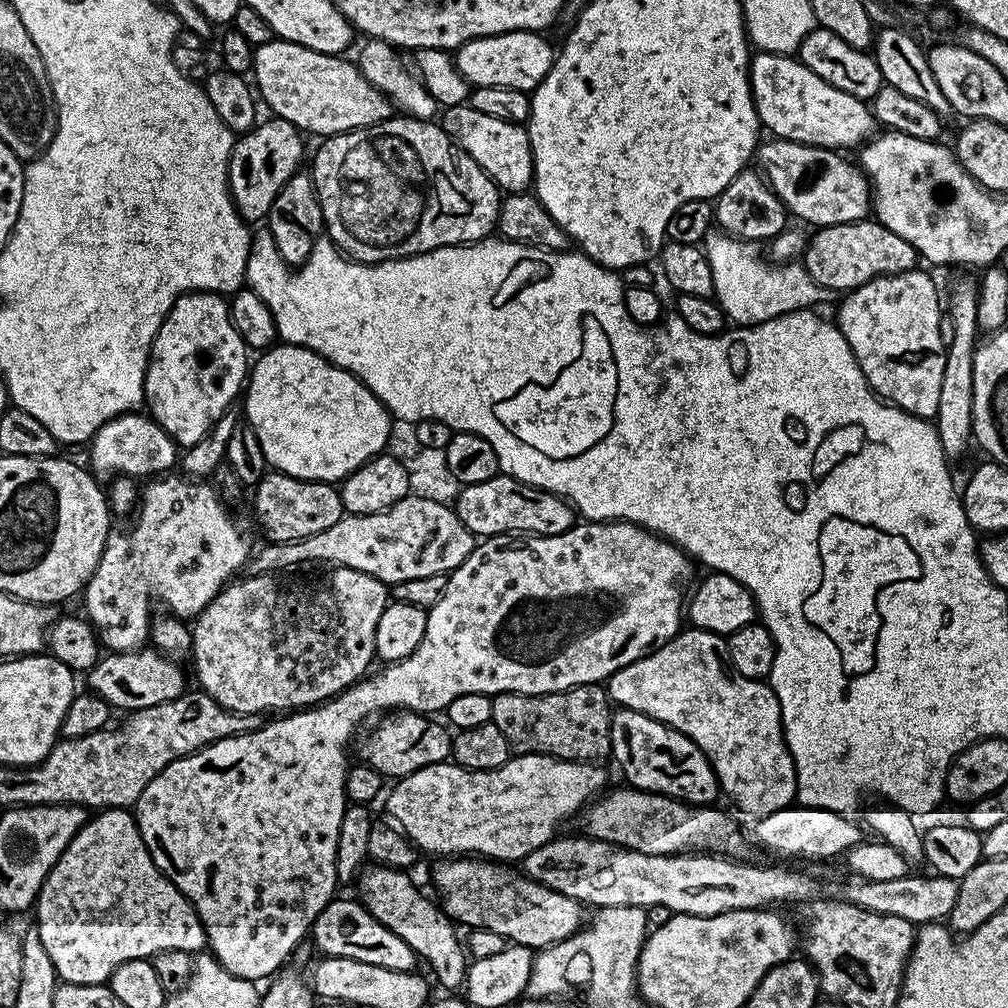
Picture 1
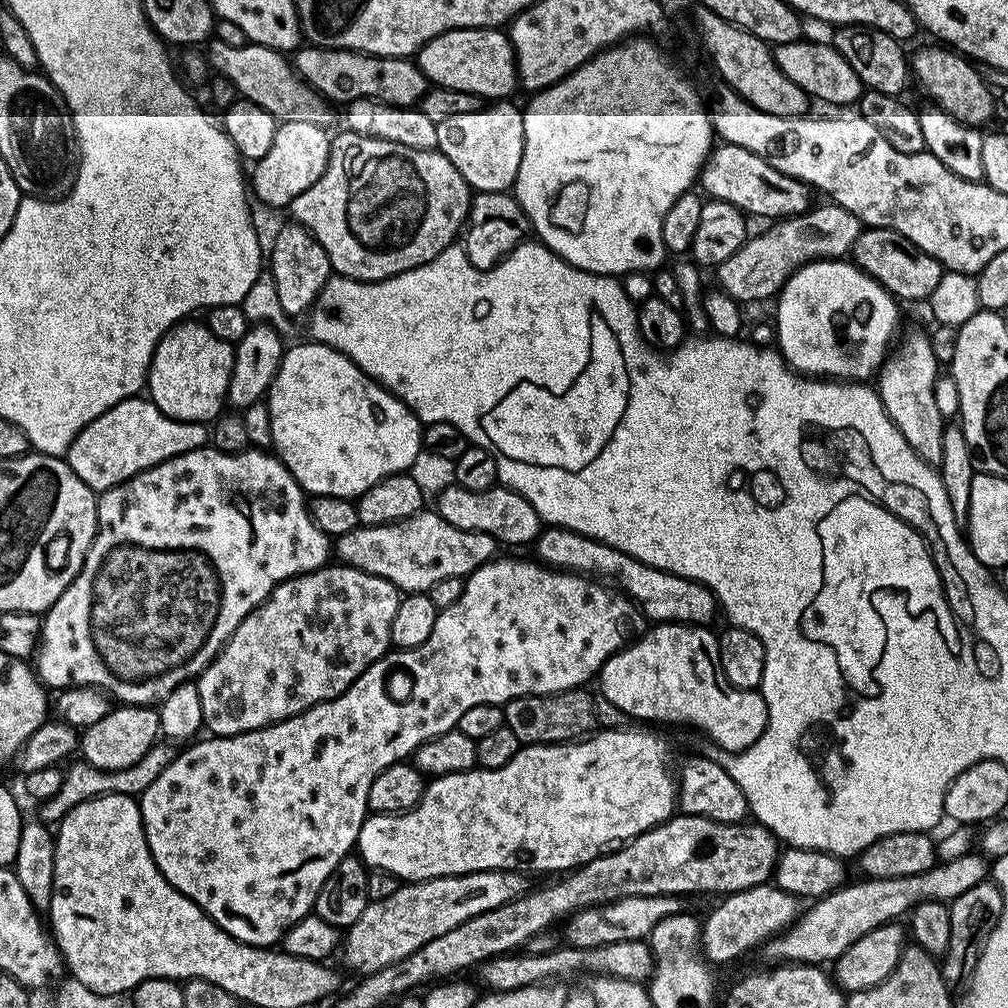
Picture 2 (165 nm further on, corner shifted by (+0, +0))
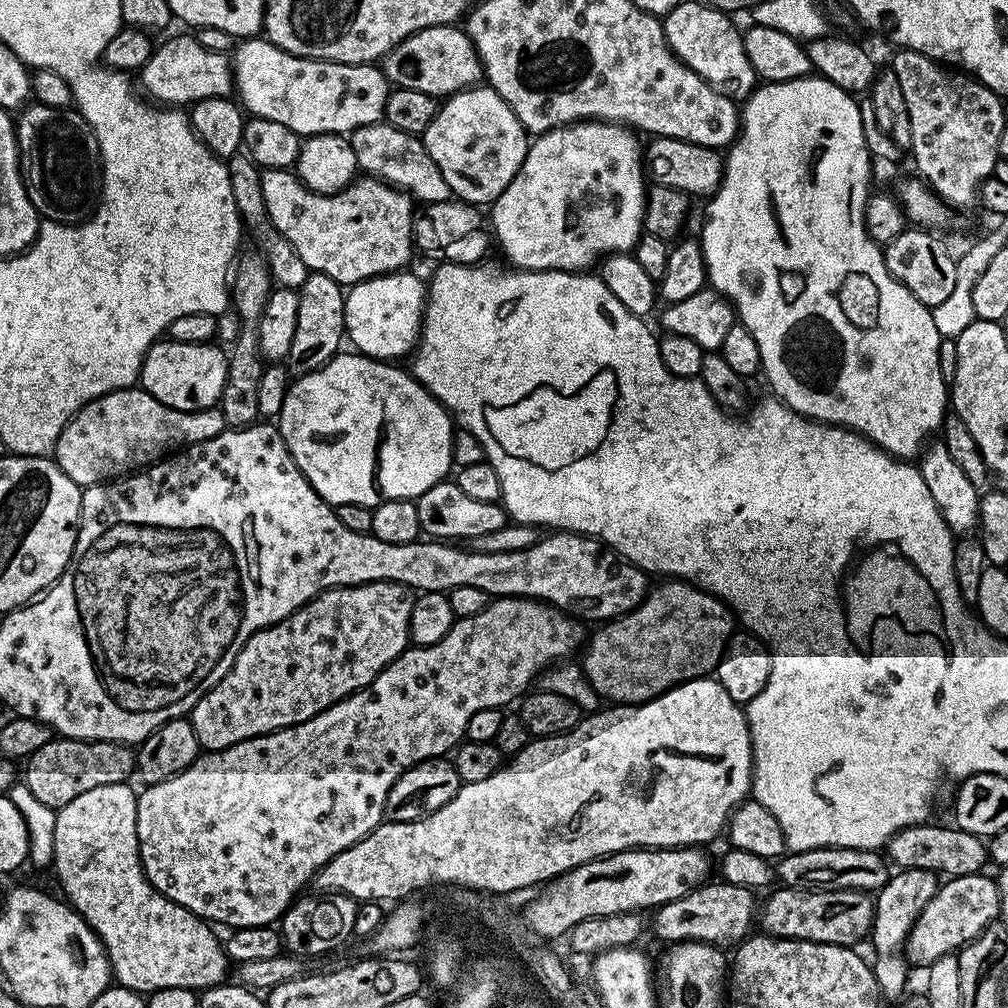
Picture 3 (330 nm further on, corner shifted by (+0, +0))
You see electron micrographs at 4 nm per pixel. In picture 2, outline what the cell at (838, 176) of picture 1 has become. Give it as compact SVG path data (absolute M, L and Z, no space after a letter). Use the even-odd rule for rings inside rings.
M721 143L719 146L713 147L712 153L708 156L708 160L700 172L698 184L705 197L730 202L730 206L740 209L749 217L787 218L798 216L801 212L807 212L813 203L811 196L813 193L810 191L809 185L774 170L774 166L770 166L770 162L758 158L758 154L750 154L750 150L742 150L742 146L733 144Z

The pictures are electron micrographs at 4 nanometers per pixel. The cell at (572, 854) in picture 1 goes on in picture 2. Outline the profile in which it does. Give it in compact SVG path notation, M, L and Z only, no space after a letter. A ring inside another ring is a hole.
M471 872L465 876L443 876L433 880L417 880L405 883L398 891L381 901L369 902L366 910L362 910L362 918L354 922L342 936L342 947L338 957L348 968L359 974L377 972L402 958L406 958L414 950L426 946L430 938L438 938L438 934L446 934L446 930L454 930L462 922L474 918L478 914L486 914L486 910L494 910L506 902L516 900L529 891L529 877L518 872Z

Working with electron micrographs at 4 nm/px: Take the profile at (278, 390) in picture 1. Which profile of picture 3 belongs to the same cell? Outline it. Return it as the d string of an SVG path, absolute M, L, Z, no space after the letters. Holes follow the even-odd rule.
M344 350L326 366L289 383L278 417L280 433L312 489L330 505L361 504L373 509L387 500L415 500L453 471L453 417L414 379L411 371L396 367L400 366Z

